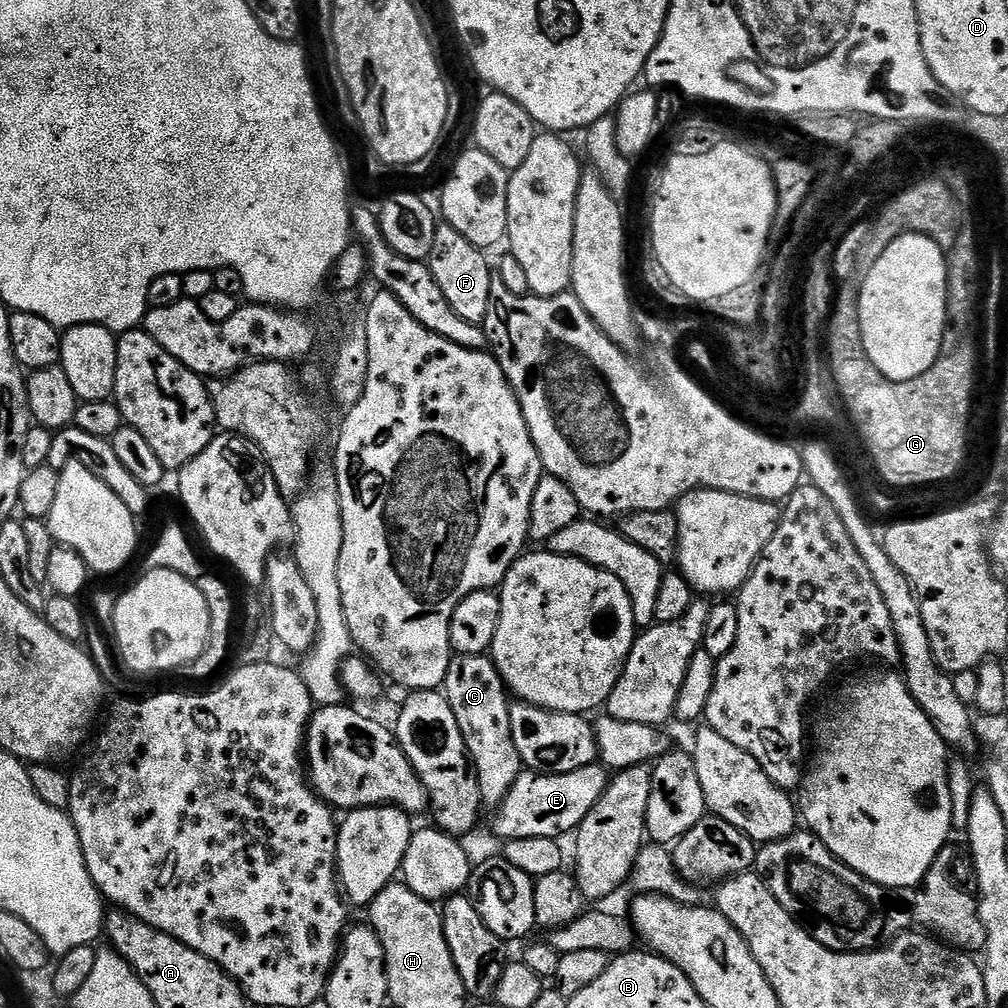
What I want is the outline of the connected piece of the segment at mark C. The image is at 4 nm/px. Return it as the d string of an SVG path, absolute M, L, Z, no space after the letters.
M453 655L450 670L446 670L442 693L462 732L472 768L477 774L483 807L495 809L524 768L522 758L514 747L514 734L510 734L510 696L504 687L504 680L487 655Z

